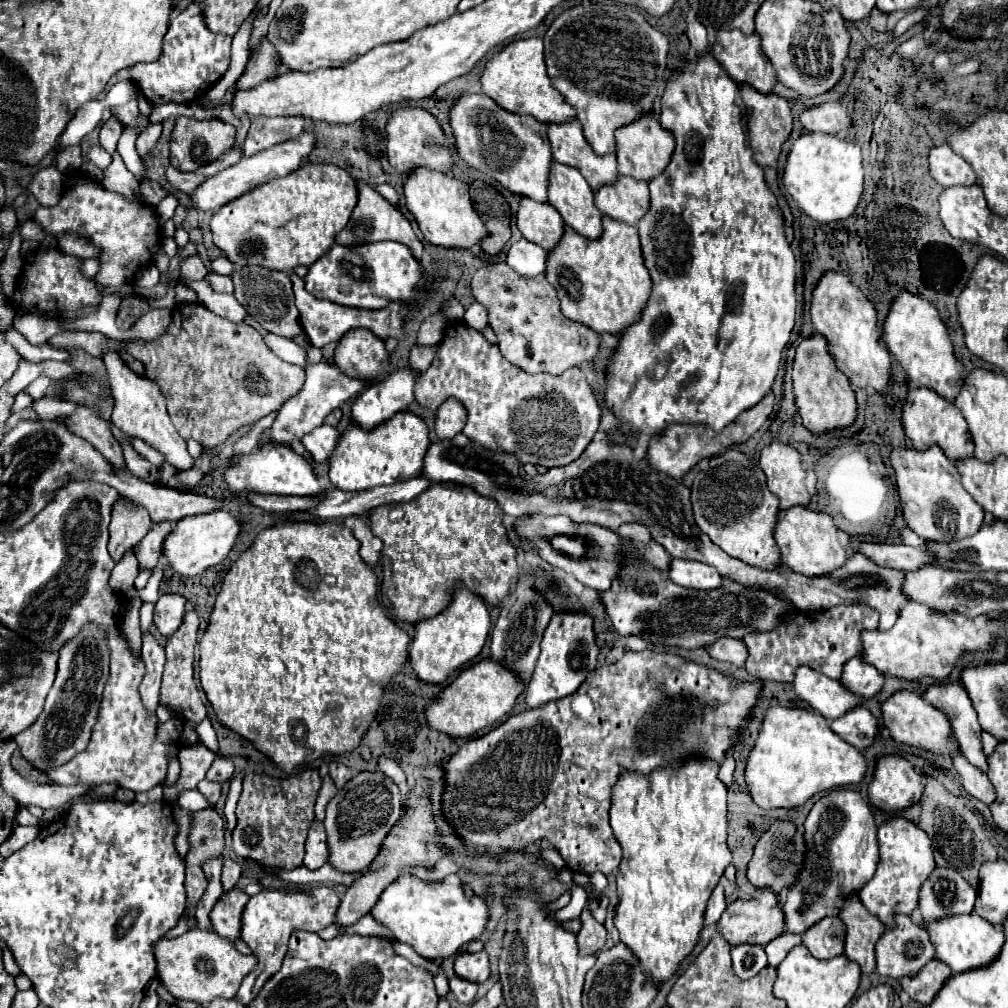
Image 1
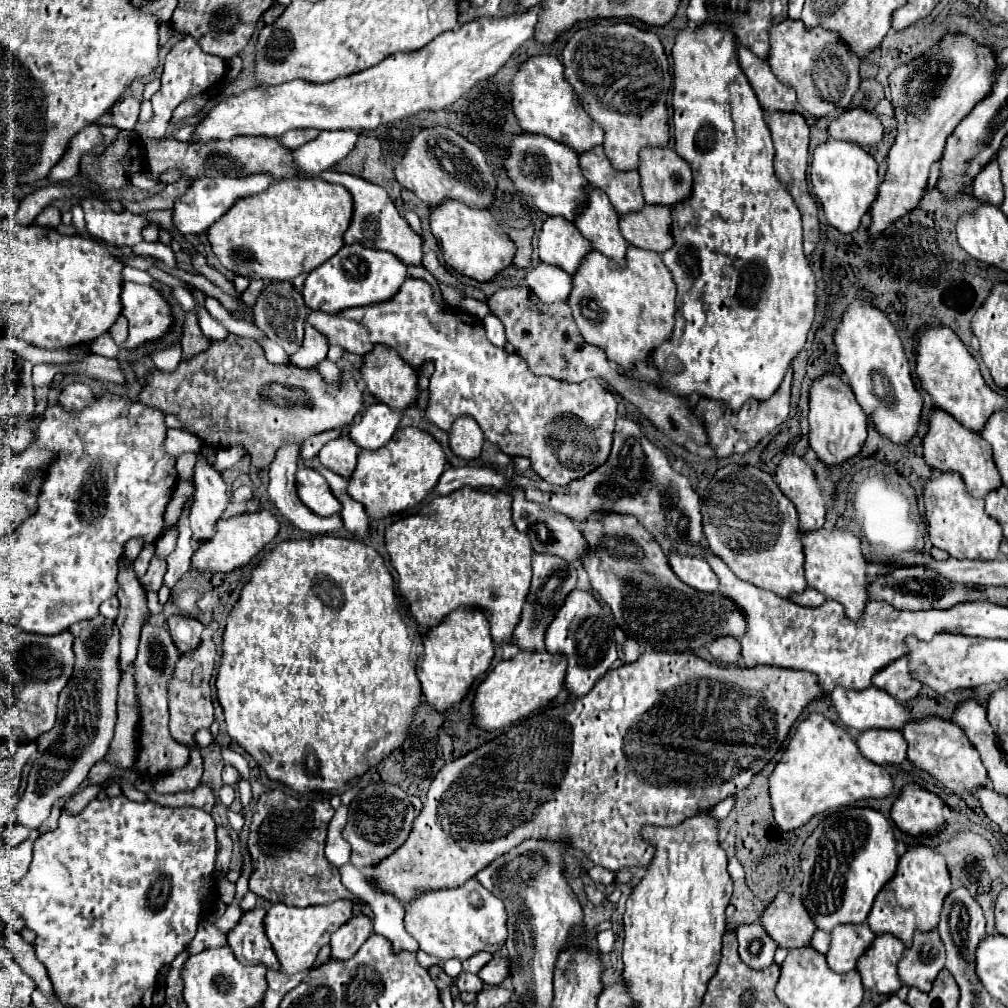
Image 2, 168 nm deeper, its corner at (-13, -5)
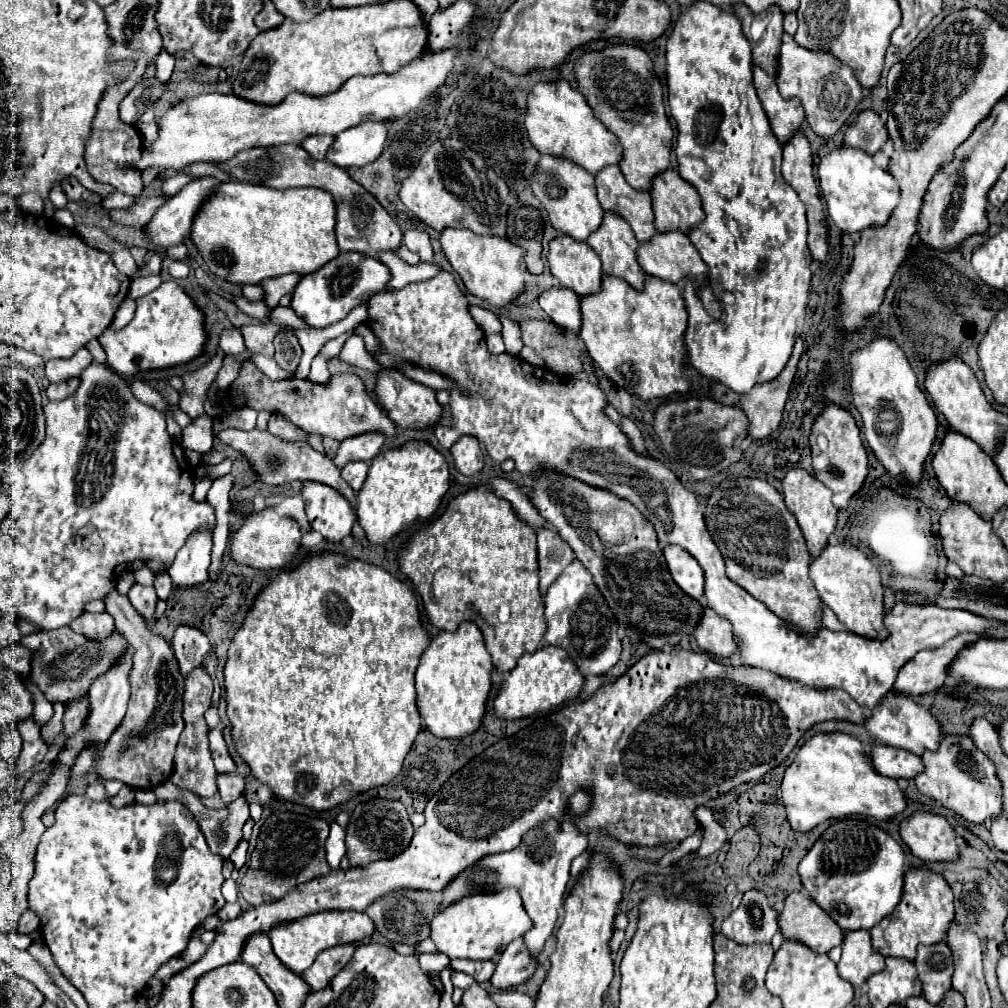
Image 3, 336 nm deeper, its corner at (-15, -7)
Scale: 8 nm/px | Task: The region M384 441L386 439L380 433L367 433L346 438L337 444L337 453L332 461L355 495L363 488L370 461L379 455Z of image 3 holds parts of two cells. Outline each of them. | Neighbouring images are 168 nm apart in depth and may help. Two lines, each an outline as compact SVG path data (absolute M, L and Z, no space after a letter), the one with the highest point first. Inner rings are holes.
M367 433L346 438L338 443L335 458L332 460L338 469L343 469L349 462L373 461L379 455L386 439L380 433Z
M359 461L349 462L343 469L340 469L341 478L351 486L352 490L355 491L355 495L363 488L369 468L370 463Z

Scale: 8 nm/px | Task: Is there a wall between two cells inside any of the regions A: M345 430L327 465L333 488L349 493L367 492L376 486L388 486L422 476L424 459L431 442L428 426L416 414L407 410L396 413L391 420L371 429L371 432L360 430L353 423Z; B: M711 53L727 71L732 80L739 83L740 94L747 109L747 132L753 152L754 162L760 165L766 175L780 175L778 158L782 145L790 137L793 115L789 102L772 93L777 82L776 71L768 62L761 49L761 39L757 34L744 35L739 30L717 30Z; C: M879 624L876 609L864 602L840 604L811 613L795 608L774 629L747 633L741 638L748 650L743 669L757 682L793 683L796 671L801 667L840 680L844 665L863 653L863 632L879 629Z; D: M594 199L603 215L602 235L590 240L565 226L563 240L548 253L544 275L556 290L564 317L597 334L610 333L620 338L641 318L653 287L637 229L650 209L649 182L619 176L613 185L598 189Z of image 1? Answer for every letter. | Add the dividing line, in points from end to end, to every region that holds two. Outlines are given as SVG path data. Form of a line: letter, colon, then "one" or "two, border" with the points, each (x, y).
A: one
B: two, border (739, 84), (747, 84), (757, 92), (771, 93)
C: one
D: two, border (603, 216), (609, 216), (623, 223), (636, 226)

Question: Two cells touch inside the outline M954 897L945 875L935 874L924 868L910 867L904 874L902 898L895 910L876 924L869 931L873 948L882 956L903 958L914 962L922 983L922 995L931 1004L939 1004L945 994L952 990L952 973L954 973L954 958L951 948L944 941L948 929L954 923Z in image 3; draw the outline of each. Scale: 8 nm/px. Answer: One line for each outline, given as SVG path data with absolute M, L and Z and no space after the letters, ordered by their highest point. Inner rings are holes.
M910 867L904 874L902 898L895 910L869 931L873 948L882 956L914 962L919 945L944 941L954 923L954 897L945 875L924 868Z
M945 941L933 945L919 945L914 960L916 970L922 983L922 995L931 1004L939 1004L945 994L952 990L952 973L954 973L954 958L951 948Z

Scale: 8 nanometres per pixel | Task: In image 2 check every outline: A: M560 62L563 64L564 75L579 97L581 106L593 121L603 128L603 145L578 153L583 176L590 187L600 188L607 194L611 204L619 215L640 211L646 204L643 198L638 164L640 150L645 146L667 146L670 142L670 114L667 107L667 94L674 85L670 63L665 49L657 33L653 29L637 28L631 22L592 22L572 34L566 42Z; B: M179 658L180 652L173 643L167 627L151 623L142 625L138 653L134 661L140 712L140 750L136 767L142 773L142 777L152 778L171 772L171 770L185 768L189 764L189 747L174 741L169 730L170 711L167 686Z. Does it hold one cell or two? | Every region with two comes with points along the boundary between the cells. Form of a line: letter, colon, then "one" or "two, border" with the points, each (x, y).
A: two, border (603, 145), (604, 154), (615, 169), (635, 170)
B: one

